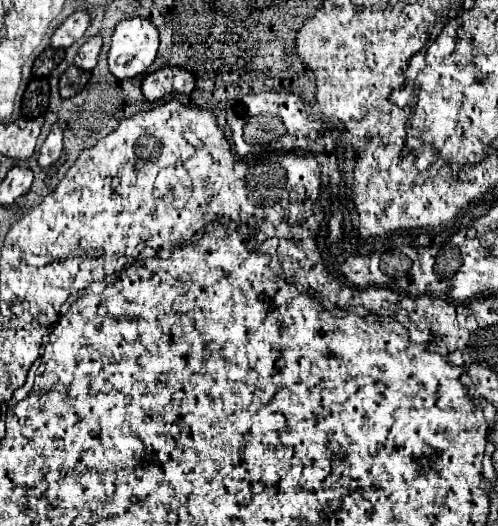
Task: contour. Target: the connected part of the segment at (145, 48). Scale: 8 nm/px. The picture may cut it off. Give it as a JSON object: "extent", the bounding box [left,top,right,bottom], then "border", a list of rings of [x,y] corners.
{"extent":[108,18,158,80],"border":[[[148,18],[122,20],[112,32],[108,52],[110,72],[124,80],[148,70],[158,50],[158,30]]]}

